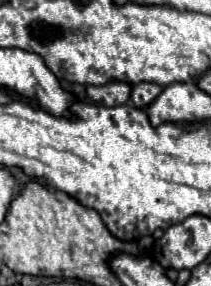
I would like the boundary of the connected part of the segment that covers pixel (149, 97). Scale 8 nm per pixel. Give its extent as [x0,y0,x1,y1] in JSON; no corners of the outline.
[131,82,161,108]

